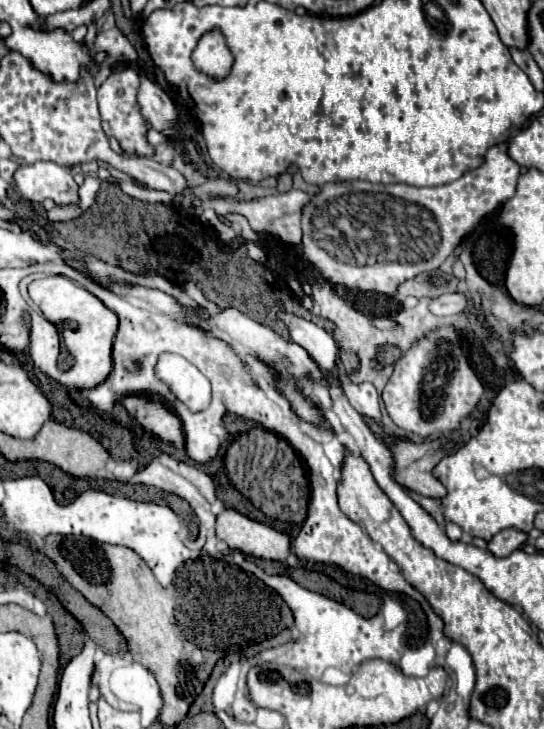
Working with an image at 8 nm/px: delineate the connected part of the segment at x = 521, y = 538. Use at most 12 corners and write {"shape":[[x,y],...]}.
{"shape":[[514,527],[490,539],[488,551],[506,557],[526,541]]}

